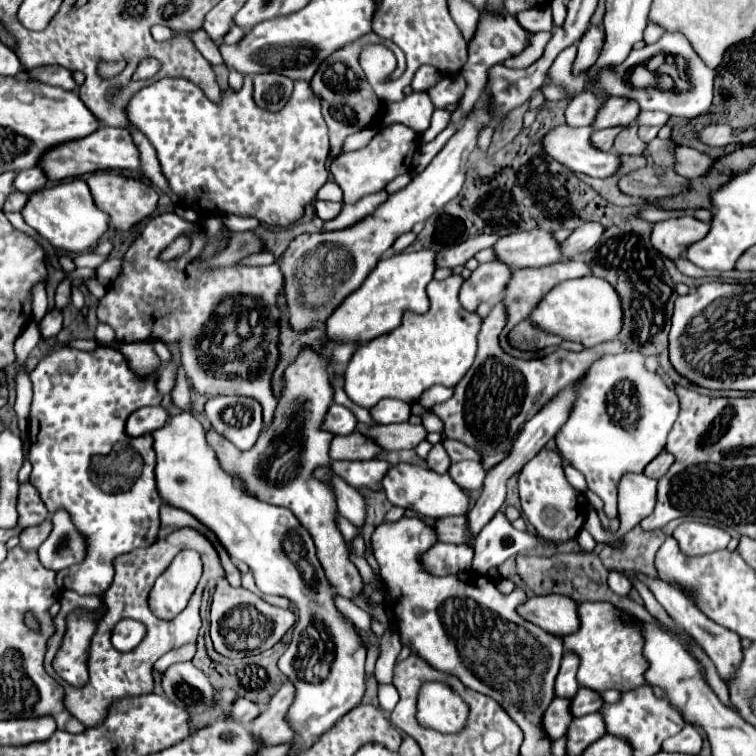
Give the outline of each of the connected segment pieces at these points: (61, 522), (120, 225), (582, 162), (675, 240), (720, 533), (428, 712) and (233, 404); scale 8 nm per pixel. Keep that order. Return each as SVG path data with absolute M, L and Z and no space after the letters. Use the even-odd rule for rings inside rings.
M66 511L54 513L54 533L40 547L40 563L52 571L60 571L84 559L84 541L76 535Z
M98 171L98 173L90 173L86 177L86 183L92 191L92 197L94 197L96 205L110 215L110 227L114 227L114 229L130 229L134 223L142 221L144 217L148 217L156 211L158 195L152 187L144 185L141 178L126 177L126 175L108 173L108 171Z
M558 125L542 137L544 153L574 173L590 177L608 177L618 165L620 157L612 151L596 151L590 143L590 127Z
M684 215L654 223L650 241L664 257L674 259L684 253L684 247L688 247L688 243L694 243L706 233L708 233L708 223L698 221L692 215Z
M682 523L676 527L672 537L678 541L680 551L690 557L726 549L730 541L730 535L724 529L706 523Z
M424 683L418 699L418 719L426 727L456 733L468 717L466 703L444 683Z
M214 397L204 405L204 413L210 419L214 431L224 435L240 451L254 447L260 431L260 405L254 399L244 397Z

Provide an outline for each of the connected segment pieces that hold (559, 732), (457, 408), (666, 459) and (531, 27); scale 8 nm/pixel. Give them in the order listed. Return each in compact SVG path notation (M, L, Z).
M554 699L542 715L542 731L550 741L560 739L566 735L570 721L570 699Z
M500 301L488 317L482 321L478 333L478 351L472 367L454 387L452 399L446 403L438 403L432 411L444 421L444 433L450 439L458 439L480 453L482 467L490 471L496 467L504 457L508 457L512 441L524 429L526 421L532 419L548 401L552 401L564 387L572 381L580 379L586 367L592 365L600 353L622 353L626 349L620 343L602 343L592 349L584 349L580 353L556 349L554 353L546 355L544 359L514 359L500 349L498 335L504 329L504 303Z
M662 451L656 459L652 459L652 463L646 465L644 475L648 475L650 479L660 479L660 477L664 477L668 473L672 463L674 463L674 455L670 455L668 451Z
M528 9L516 15L516 21L520 23L522 29L526 29L528 33L538 33L538 31L552 31L552 13L550 9Z

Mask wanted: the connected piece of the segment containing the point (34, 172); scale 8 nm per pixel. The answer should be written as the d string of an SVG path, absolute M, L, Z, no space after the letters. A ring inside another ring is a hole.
M32 167L28 171L20 171L16 177L14 177L14 189L16 191L22 191L22 193L28 193L32 195L34 191L40 191L44 185L46 185L46 175L40 167Z

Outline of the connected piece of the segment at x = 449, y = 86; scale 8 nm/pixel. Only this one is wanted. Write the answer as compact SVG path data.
M452 75L452 77L444 77L440 83L434 85L434 89L428 89L428 95L434 103L436 109L442 109L446 105L454 105L462 99L466 89L466 79L462 75Z

